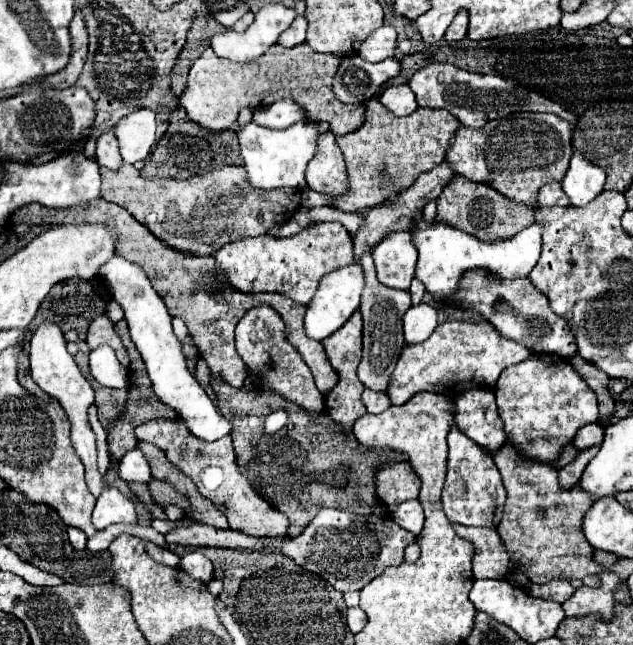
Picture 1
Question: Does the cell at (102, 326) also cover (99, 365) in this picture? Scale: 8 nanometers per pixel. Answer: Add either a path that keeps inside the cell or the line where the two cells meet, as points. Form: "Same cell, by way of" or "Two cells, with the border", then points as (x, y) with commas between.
Two cells, with the border (92, 350), (96, 349), (96, 347), (101, 347), (102, 345), (109, 345), (116, 352), (116, 357), (118, 358), (118, 361), (125, 368), (128, 369)

